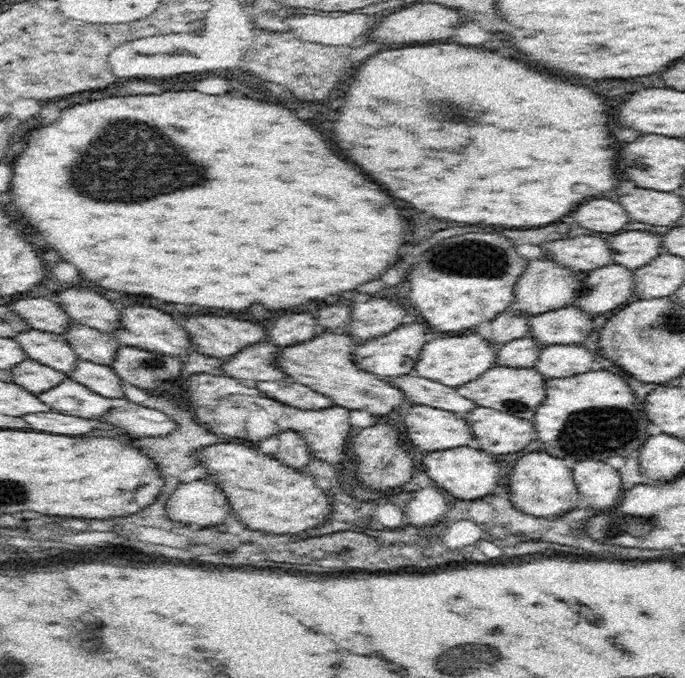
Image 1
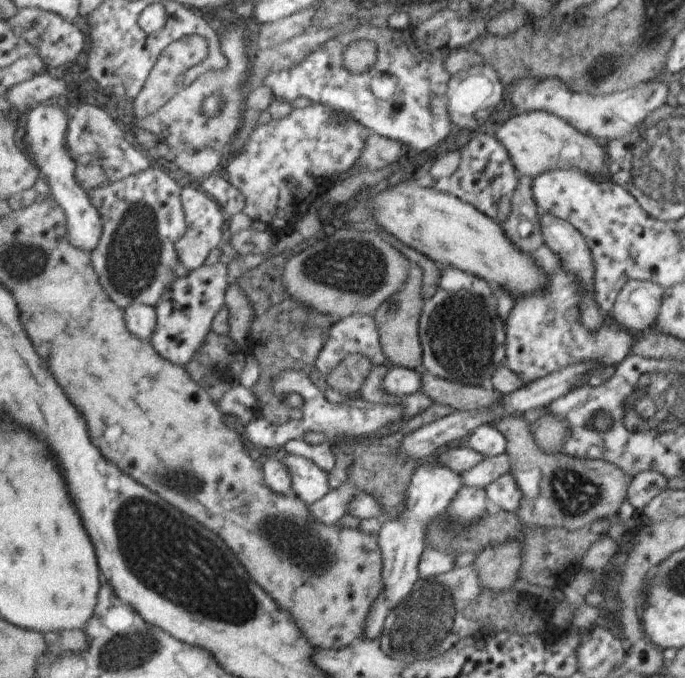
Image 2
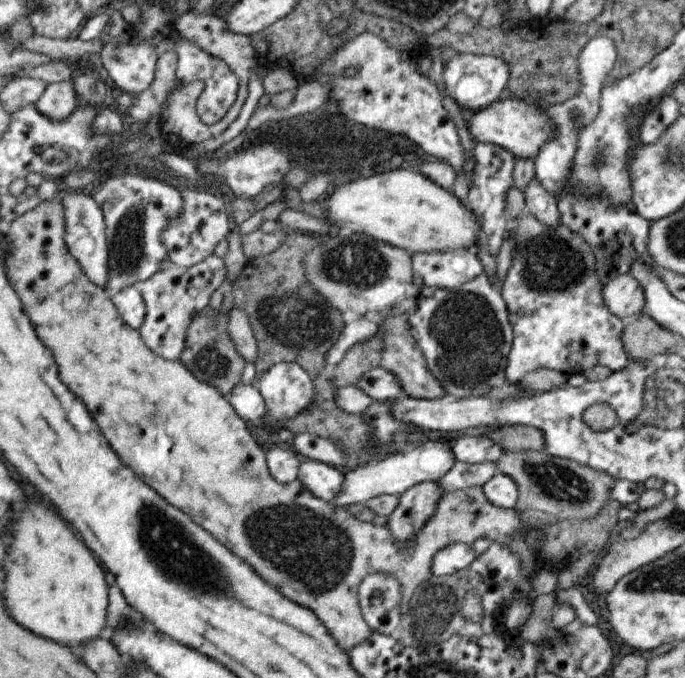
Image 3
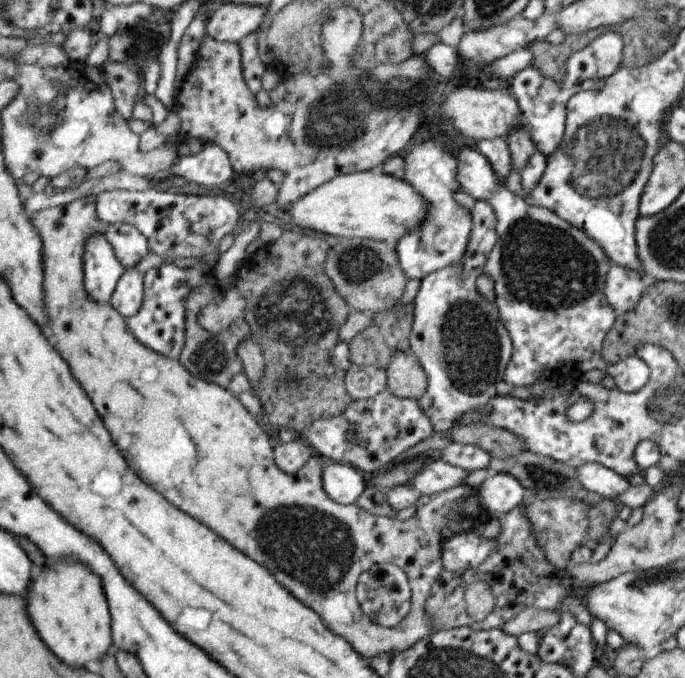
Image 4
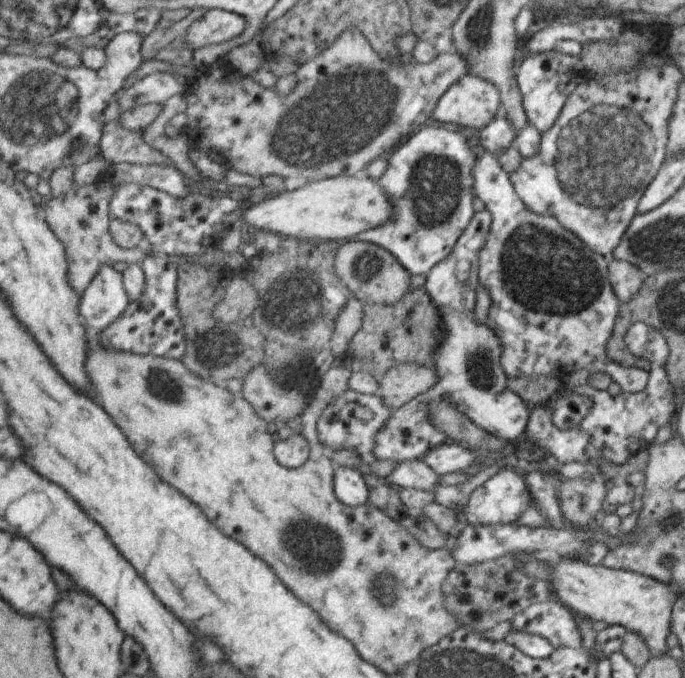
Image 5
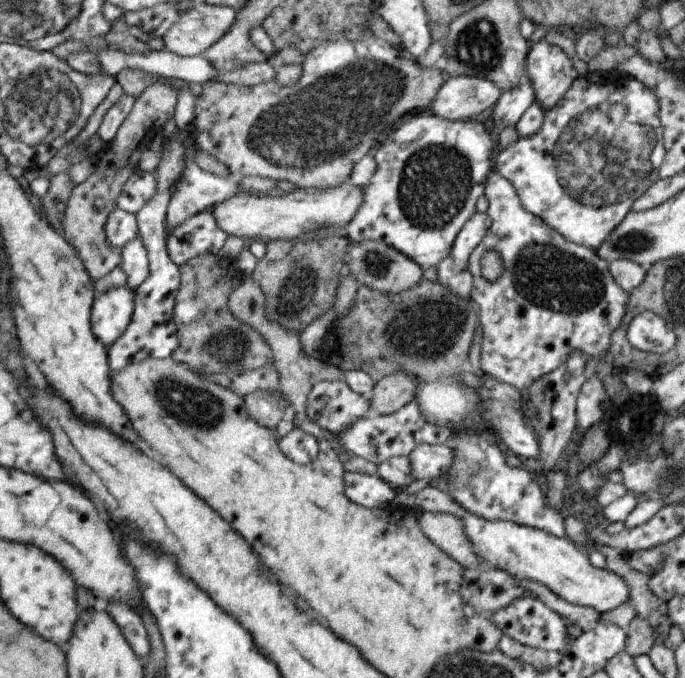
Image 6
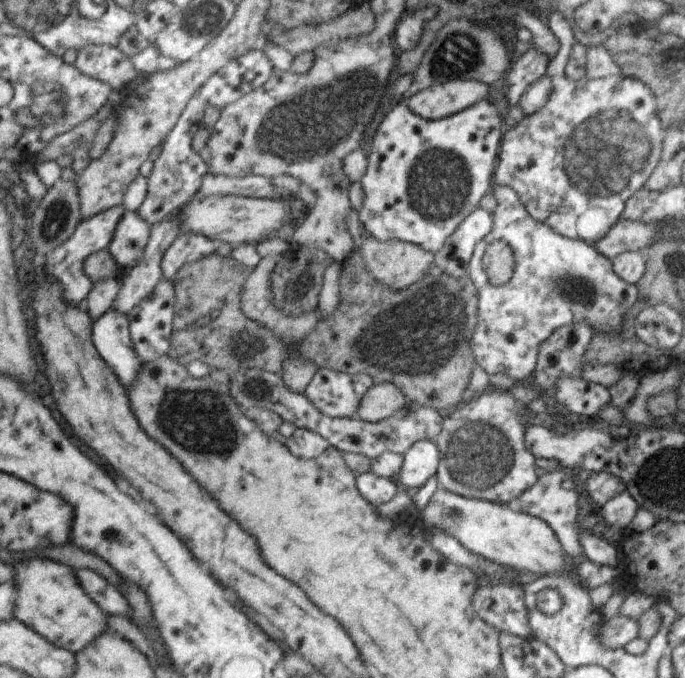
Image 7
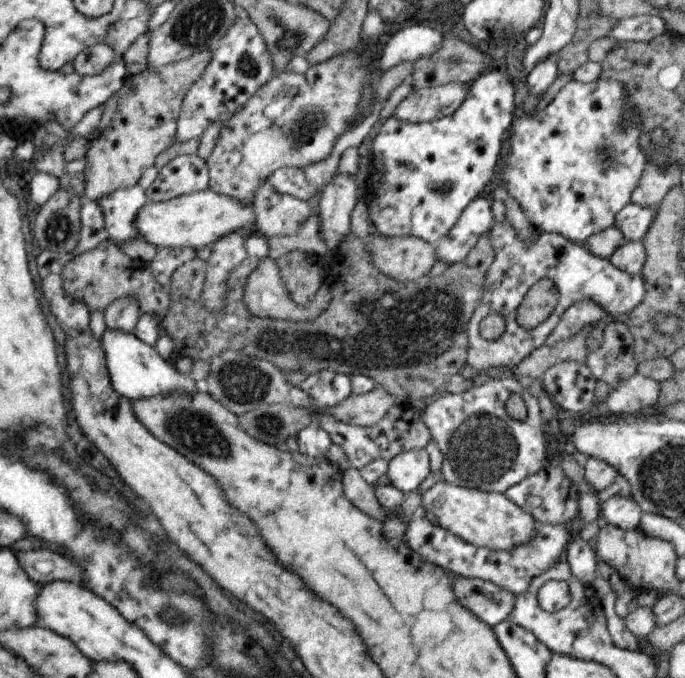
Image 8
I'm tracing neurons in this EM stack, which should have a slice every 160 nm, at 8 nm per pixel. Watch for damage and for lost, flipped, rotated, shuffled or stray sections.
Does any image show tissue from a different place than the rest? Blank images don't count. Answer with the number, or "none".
1

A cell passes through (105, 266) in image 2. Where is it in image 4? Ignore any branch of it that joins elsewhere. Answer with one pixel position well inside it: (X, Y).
(131, 245)

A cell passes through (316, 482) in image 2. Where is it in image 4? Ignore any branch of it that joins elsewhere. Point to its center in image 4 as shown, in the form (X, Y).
(345, 484)

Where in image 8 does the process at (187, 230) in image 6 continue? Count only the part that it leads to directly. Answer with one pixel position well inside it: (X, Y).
(163, 267)

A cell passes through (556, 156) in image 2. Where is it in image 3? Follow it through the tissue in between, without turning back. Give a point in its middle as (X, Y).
(516, 125)

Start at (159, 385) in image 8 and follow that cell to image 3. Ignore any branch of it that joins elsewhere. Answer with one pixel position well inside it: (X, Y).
(86, 221)

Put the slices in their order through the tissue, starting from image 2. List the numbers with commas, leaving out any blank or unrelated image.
2, 3, 4, 5, 6, 7, 8

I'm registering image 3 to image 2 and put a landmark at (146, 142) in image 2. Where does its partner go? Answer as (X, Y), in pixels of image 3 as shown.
(146, 142)

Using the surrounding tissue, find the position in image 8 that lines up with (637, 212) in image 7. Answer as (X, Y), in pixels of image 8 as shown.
(637, 212)

